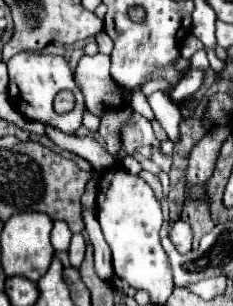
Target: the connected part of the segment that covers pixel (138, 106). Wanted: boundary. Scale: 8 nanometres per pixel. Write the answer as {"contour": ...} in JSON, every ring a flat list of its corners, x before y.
{"contour":[[133,88,133,90,131,90,131,106,133,106,133,110,135,110,135,112,139,112,141,116,145,116,149,122,153,122,153,120,155,120,153,110,149,108,147,98,139,92,139,88]]}

